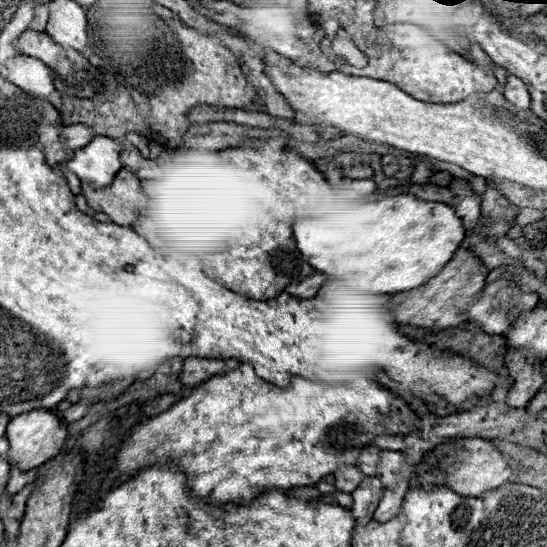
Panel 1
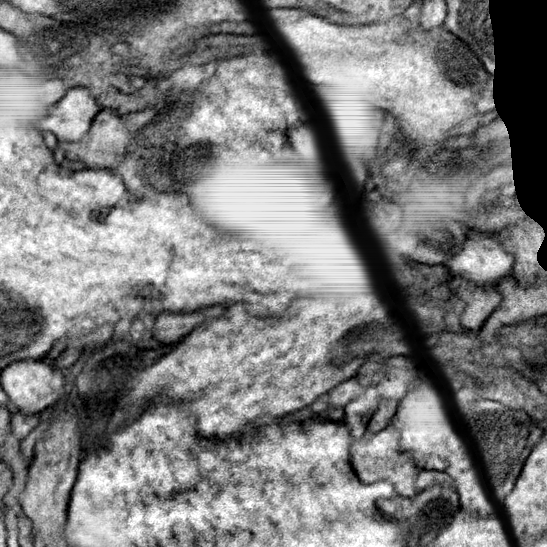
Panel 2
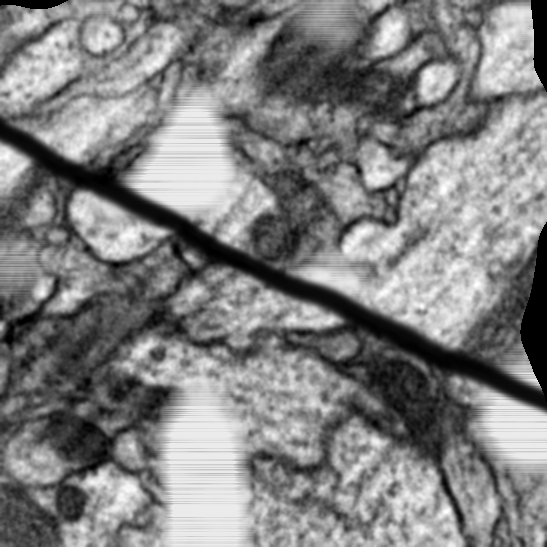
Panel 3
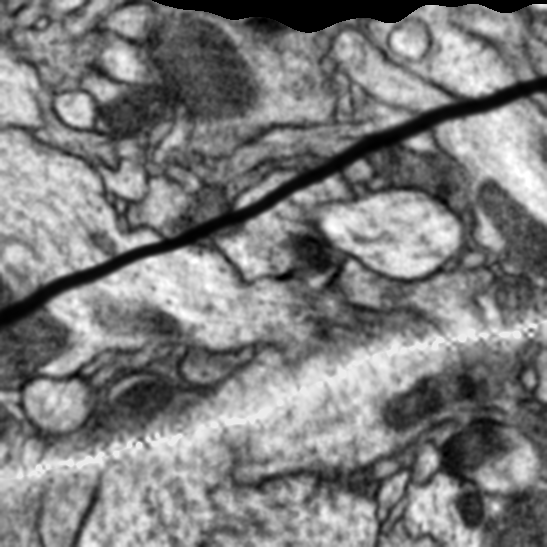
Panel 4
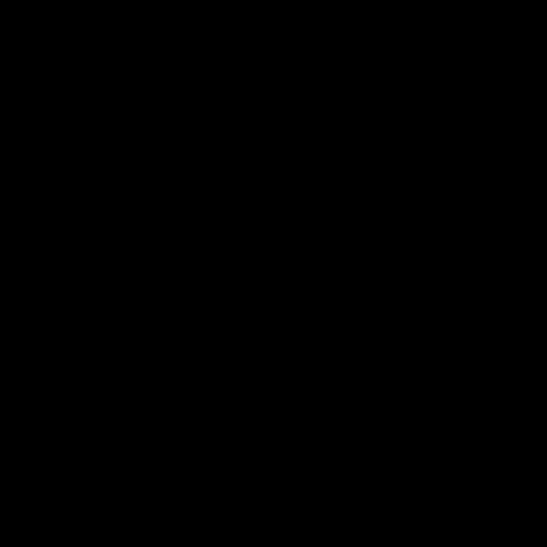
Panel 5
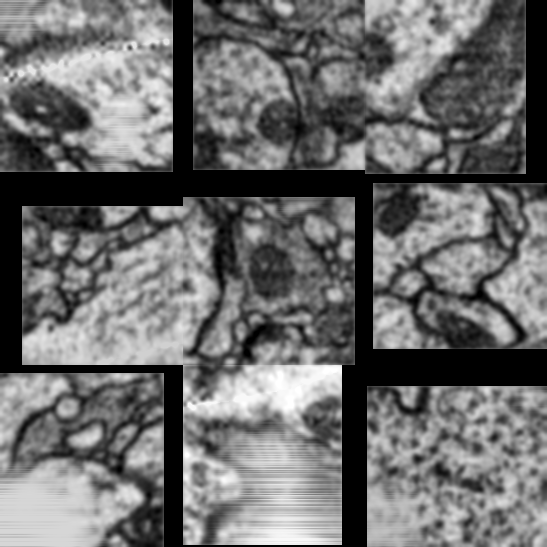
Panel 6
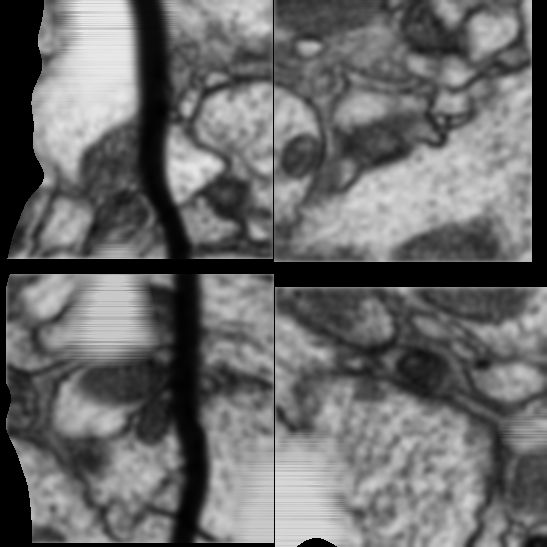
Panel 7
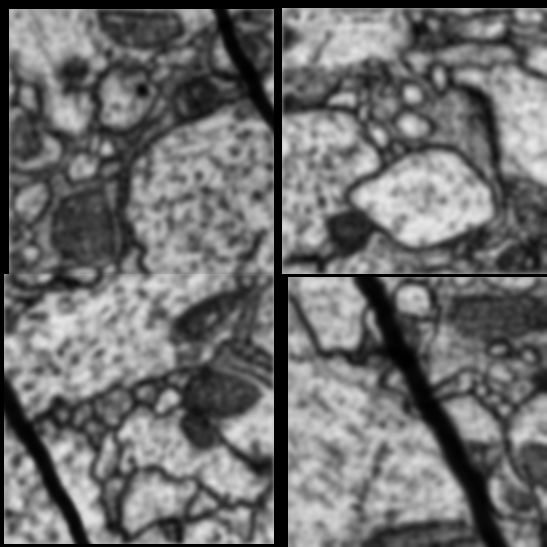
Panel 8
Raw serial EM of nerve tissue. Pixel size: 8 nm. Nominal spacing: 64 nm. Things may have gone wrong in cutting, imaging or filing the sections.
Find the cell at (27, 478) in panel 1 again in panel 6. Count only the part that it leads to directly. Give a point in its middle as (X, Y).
(251, 212)

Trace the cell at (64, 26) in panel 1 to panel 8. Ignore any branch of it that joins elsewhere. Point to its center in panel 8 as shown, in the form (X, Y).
(412, 298)

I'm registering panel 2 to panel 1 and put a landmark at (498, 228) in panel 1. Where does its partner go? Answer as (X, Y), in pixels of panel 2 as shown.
(397, 166)

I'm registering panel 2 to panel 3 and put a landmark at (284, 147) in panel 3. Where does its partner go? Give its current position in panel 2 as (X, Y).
(170, 79)

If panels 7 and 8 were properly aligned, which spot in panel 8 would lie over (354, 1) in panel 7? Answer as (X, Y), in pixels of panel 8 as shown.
(462, 312)

